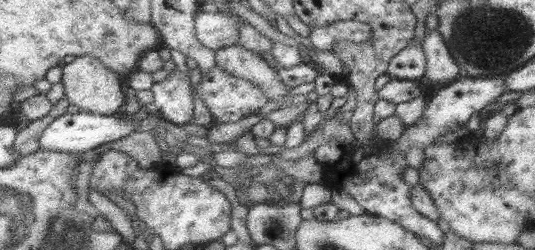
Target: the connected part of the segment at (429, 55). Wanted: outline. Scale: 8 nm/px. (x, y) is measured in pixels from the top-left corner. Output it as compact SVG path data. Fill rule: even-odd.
M426 29L422 41L426 55L427 68L423 77L430 85L454 81L460 74L460 68L437 29Z

